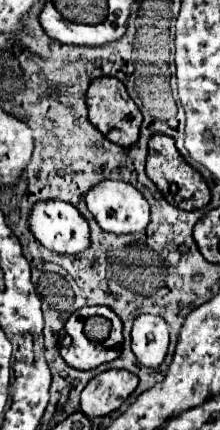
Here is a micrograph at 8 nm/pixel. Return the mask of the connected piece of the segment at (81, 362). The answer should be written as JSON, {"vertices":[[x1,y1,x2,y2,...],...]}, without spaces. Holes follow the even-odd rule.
{"vertices":[[92,306,76,310,62,330,60,354,76,370,98,368,100,364,118,358,120,350,122,350,122,320,108,306],[96,314,112,322,112,332,104,342,92,342,84,334,84,320]]}

